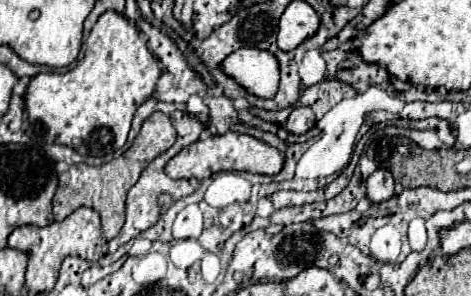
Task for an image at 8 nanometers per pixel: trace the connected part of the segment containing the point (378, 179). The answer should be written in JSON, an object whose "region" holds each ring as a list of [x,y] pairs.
{"region":[[[377,168],[367,180],[365,180],[365,186],[367,186],[367,198],[373,202],[373,204],[379,204],[379,202],[385,202],[393,196],[393,176],[389,170],[385,168]]]}

